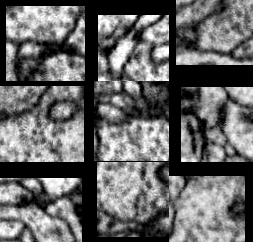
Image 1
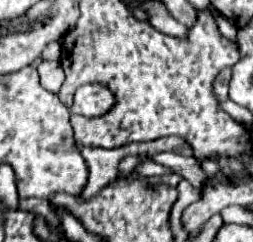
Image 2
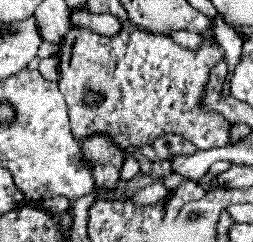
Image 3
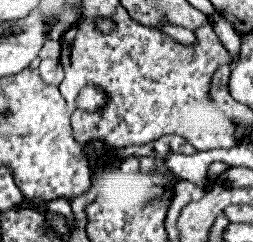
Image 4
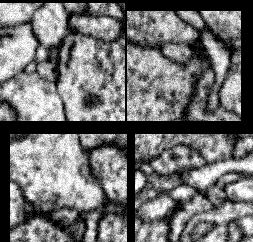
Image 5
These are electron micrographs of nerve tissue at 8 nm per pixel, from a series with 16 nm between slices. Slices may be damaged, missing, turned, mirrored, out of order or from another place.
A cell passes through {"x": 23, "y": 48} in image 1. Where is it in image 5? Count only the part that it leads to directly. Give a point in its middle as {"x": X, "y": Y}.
{"x": 67, "y": 217}

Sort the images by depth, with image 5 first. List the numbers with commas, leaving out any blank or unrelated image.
5, 3, 1, 4, 2

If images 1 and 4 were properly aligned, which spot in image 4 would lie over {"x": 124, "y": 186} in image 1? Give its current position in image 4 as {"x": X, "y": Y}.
{"x": 140, "y": 111}

